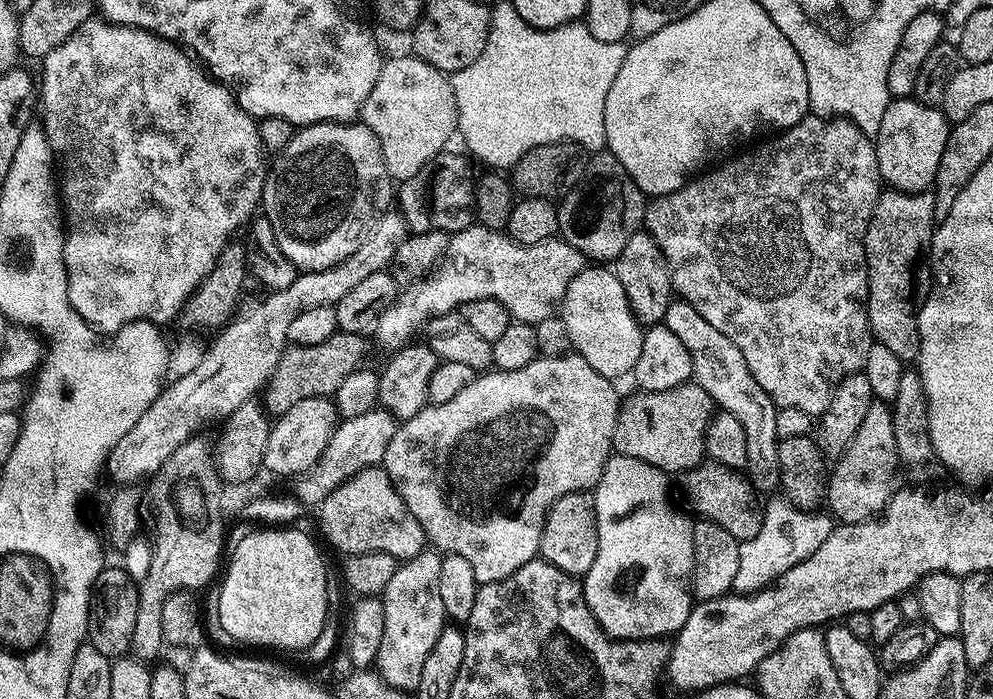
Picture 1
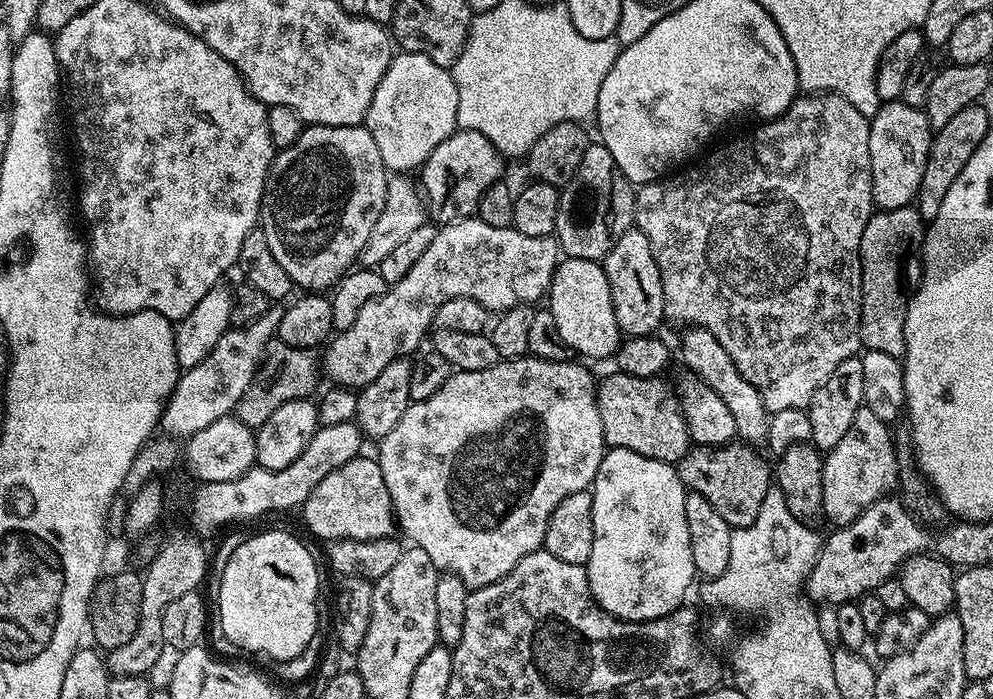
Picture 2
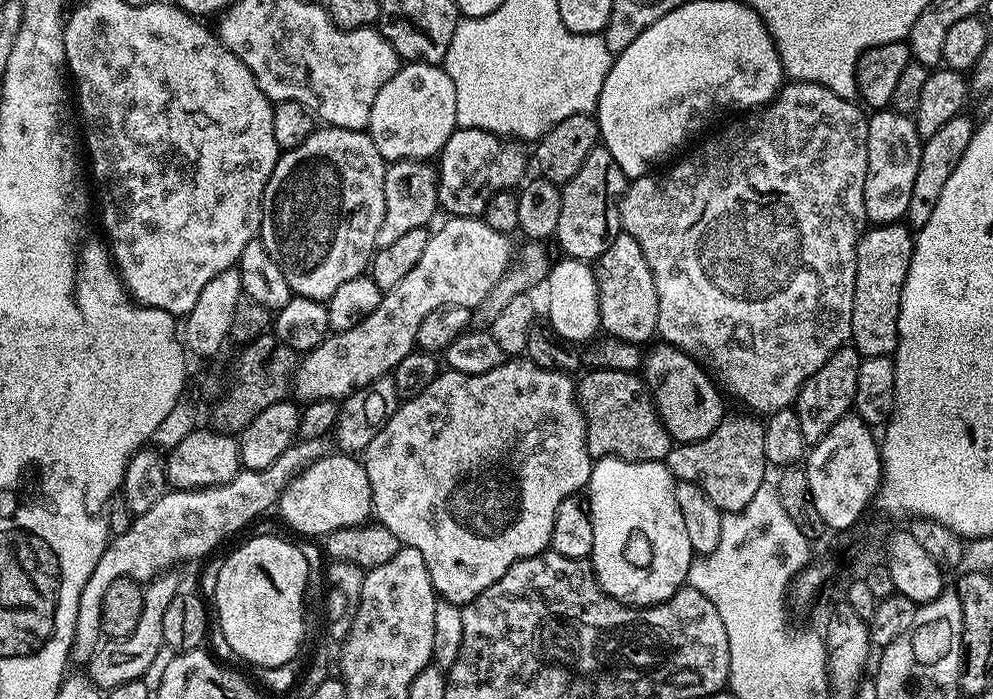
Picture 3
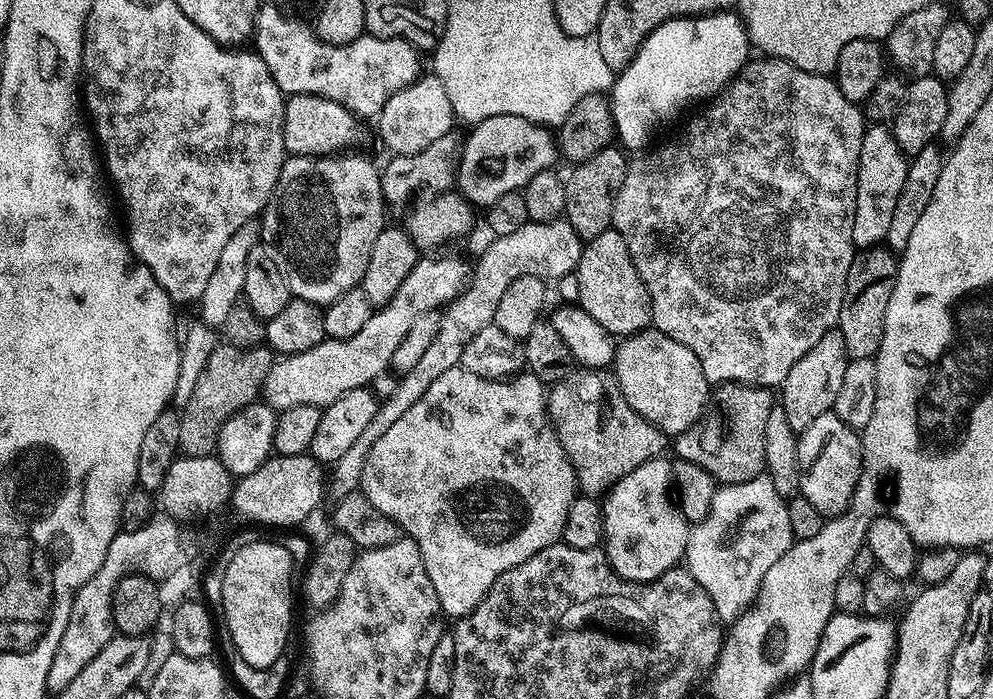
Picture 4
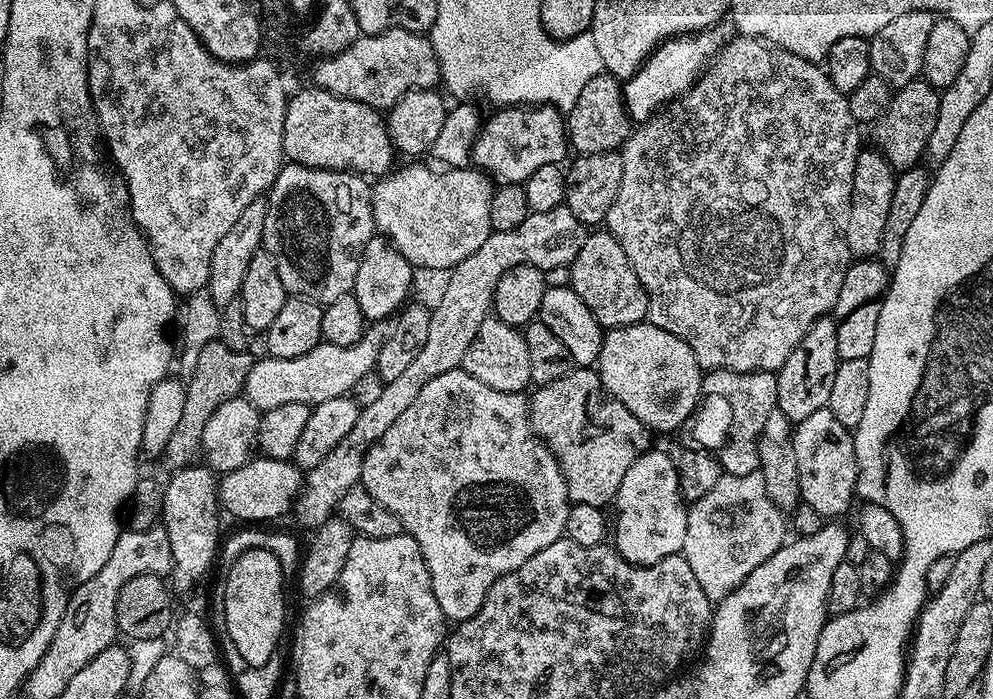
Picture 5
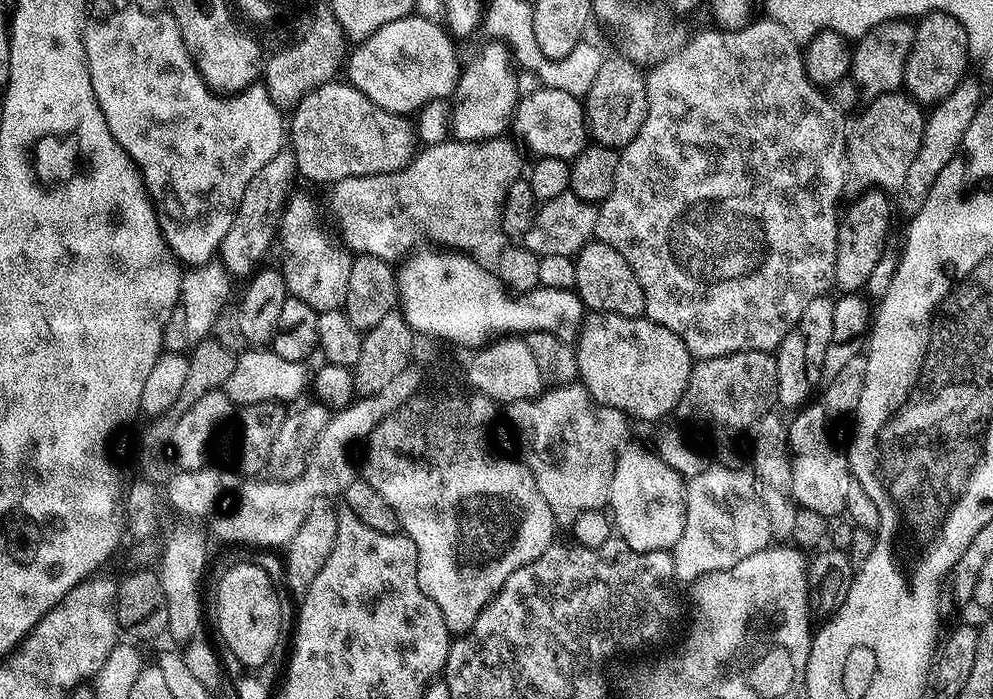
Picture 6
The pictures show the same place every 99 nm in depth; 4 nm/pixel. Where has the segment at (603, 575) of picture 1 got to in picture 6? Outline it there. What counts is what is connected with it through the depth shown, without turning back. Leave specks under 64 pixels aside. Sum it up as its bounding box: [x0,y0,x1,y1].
[610,446,686,552]

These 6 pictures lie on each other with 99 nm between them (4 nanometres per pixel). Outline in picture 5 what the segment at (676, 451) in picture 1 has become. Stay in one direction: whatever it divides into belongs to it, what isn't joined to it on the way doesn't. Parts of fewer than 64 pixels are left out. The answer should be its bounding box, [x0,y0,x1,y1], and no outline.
[528,367,653,508]

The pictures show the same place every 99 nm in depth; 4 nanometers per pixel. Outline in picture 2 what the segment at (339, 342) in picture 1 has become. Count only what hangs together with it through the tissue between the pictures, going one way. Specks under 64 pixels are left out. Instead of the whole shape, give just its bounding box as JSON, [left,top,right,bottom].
[235,342,318,429]

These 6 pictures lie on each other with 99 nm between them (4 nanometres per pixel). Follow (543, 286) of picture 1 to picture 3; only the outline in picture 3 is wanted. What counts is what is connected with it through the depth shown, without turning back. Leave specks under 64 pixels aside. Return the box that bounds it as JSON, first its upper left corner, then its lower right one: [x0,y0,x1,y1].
[291,216,513,402]

